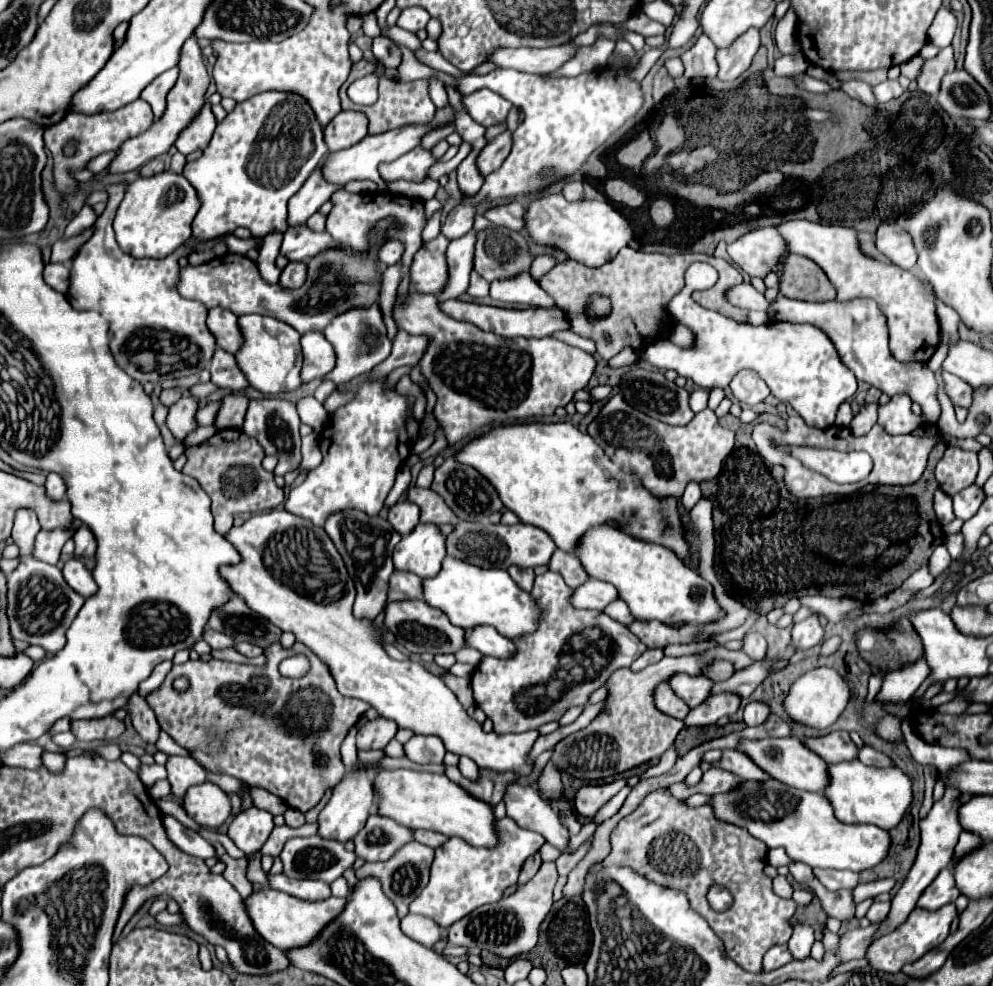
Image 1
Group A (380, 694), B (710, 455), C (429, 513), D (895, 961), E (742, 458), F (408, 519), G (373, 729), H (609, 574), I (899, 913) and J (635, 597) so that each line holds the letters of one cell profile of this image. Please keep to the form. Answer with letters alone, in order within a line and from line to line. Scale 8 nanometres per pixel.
A
B
C
D
E
F
G
H J
I

